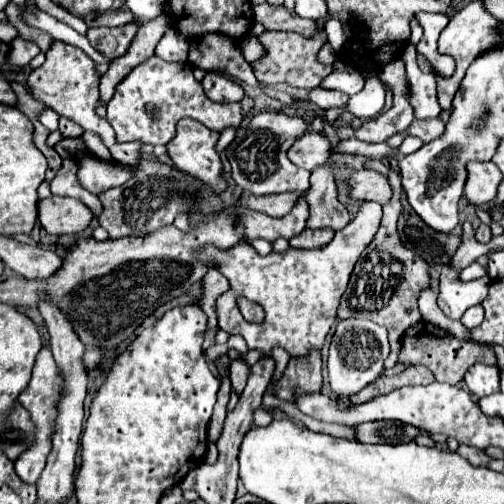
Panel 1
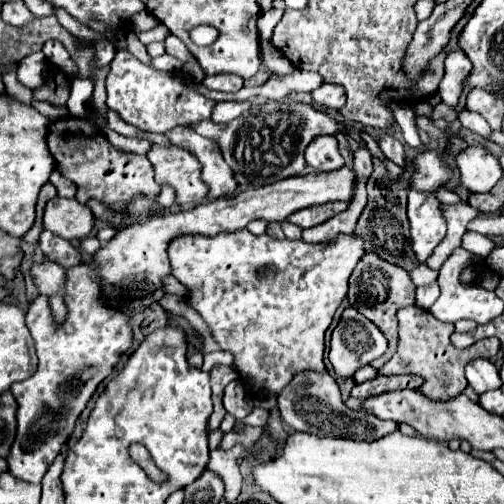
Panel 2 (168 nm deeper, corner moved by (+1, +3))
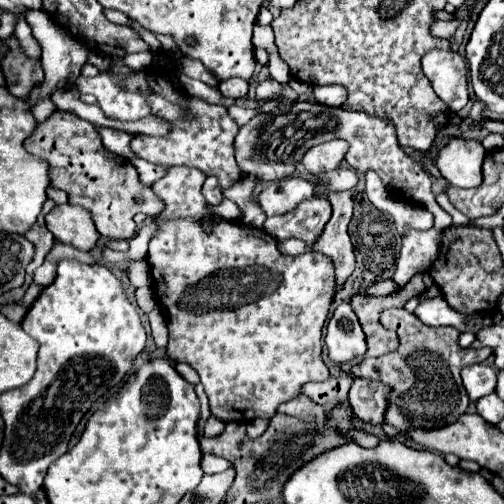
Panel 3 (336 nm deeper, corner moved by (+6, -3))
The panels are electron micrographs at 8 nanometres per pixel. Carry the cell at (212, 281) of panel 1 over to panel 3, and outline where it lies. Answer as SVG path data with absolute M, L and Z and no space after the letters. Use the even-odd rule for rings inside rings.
M210 416L208 422L206 422L206 428L204 428L204 436L216 438L216 436L220 436L222 432L224 432L224 424L222 424L220 420L216 420L214 416Z

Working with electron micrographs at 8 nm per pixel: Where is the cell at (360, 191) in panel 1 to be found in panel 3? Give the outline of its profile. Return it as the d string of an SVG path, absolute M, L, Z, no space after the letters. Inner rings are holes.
M290 176L268 186L258 200L266 216L280 216L296 208L298 202L316 196L318 190L320 188L314 182L300 176Z

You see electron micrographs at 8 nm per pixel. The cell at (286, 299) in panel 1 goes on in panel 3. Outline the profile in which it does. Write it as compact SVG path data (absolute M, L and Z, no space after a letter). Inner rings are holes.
M174 166L174 168L168 168L166 174L156 180L152 184L152 192L164 202L164 208L160 214L154 216L154 224L156 224L156 234L150 238L150 248L148 248L148 256L146 256L146 262L150 264L150 276L152 276L152 290L160 302L162 308L166 308L166 324L168 324L168 346L166 346L166 354L172 362L186 362L188 366L192 366L198 376L200 376L200 382L204 386L204 392L210 400L210 412L214 418L222 420L224 424L228 422L252 422L256 418L272 418L276 414L276 408L278 404L298 396L300 388L306 384L306 382L322 382L326 380L330 374L328 374L328 368L324 366L322 358L320 358L320 348L322 348L322 326L328 318L328 310L330 310L330 304L332 304L332 298L336 294L336 282L334 282L334 266L332 262L320 254L320 252L306 252L302 256L284 256L278 246L276 246L276 238L274 236L268 236L268 232L264 232L262 228L252 228L252 226L246 226L242 222L228 222L220 216L216 216L216 220L220 220L220 224L216 224L216 228L206 234L202 224L204 220L208 220L208 216L212 212L208 212L208 202L206 198L202 196L202 184L206 180L206 174L196 170L196 168L190 168L190 166Z

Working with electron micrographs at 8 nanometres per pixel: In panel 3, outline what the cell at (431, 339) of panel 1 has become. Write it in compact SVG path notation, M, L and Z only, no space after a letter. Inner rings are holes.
M390 308L380 314L380 324L398 334L398 348L390 354L378 358L364 358L360 364L352 366L350 372L358 378L368 378L382 382L390 388L388 408L384 412L384 422L394 426L400 434L410 438L410 430L432 430L454 424L468 410L468 394L460 380L460 370L470 364L484 362L492 350L490 348L462 348L458 344L460 330L452 326L430 328L416 320L414 314L404 308Z

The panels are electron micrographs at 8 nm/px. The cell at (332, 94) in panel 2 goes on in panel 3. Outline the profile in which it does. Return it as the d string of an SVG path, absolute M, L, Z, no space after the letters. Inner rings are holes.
M326 84L326 86L314 86L314 96L316 102L324 106L342 106L344 100L348 98L348 92L340 84Z

